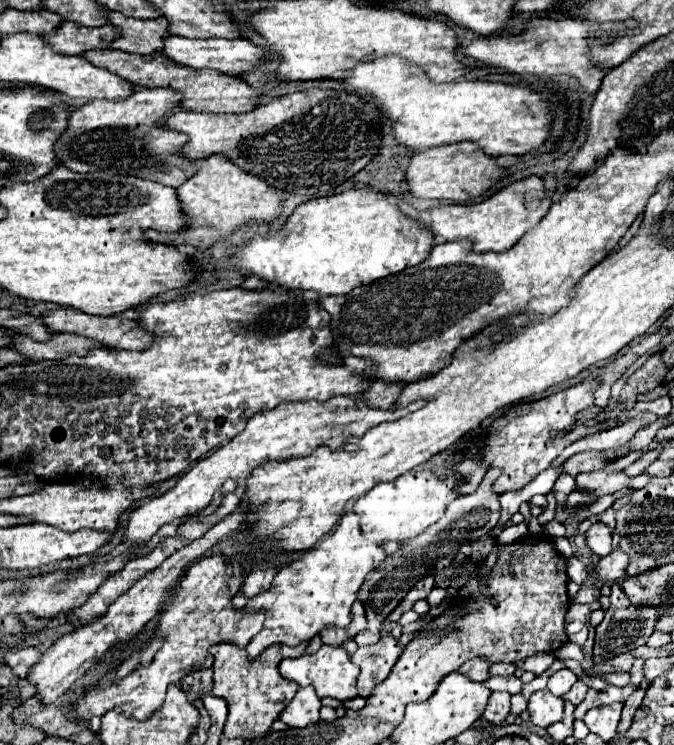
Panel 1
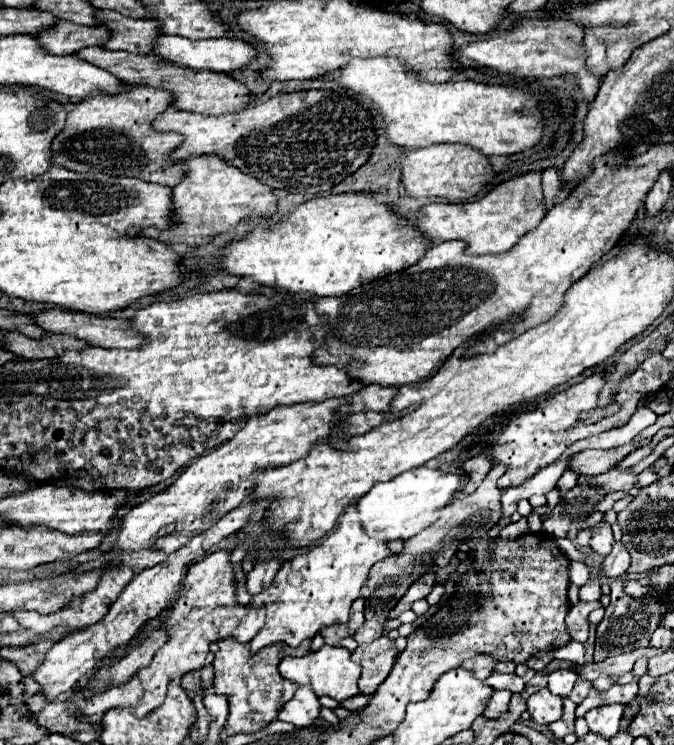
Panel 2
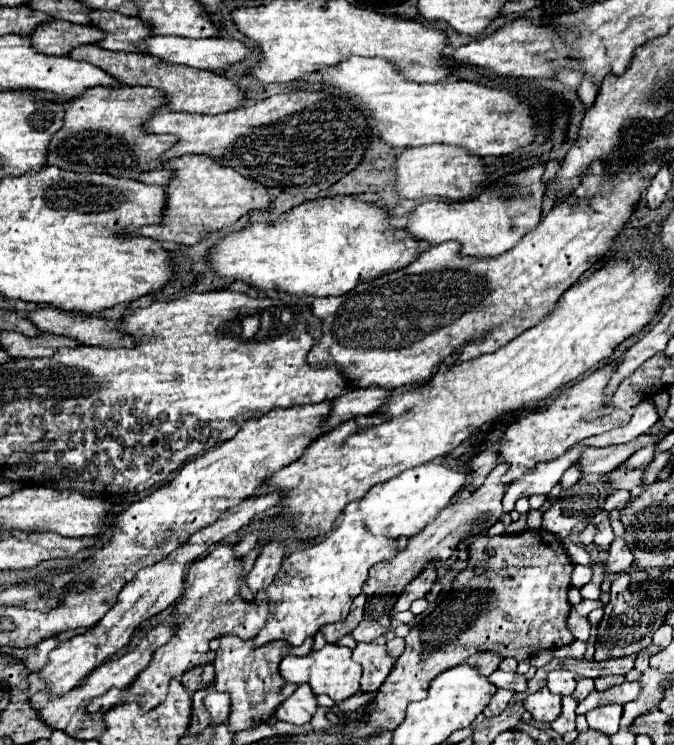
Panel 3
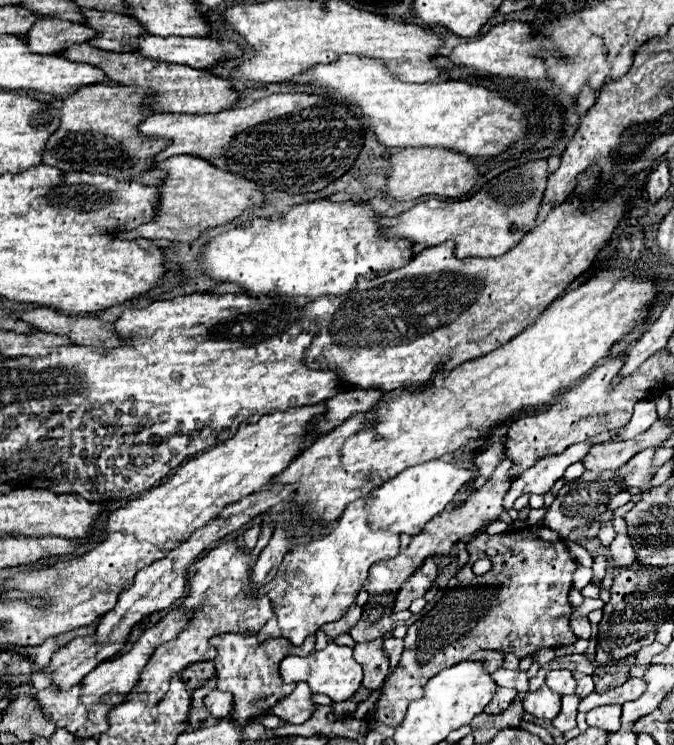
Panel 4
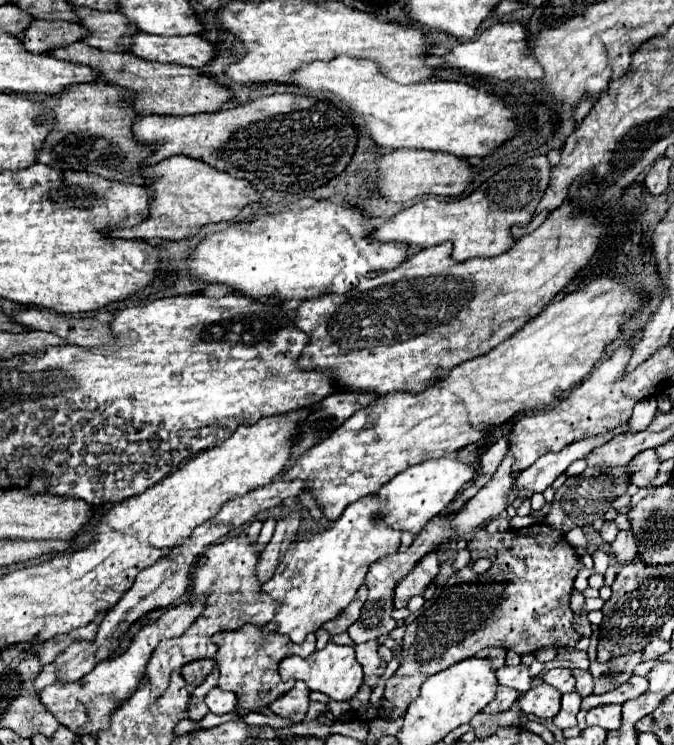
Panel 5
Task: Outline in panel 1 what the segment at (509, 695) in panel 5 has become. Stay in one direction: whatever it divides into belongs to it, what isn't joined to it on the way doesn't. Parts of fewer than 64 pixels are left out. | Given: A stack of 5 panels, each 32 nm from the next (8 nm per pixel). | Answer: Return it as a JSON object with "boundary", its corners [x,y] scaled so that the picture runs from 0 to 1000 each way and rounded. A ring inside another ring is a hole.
{"boundary":[[[736,929],[727,934],[724,948],[718,953],[718,964],[730,972],[730,974],[742,974],[751,961],[757,958],[757,934],[751,929]]]}

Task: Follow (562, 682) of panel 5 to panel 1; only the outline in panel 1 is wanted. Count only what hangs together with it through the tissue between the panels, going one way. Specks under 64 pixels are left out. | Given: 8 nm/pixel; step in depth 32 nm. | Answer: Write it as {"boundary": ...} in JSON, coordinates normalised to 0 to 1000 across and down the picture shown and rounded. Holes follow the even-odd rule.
{"boundary":[[[834,897],[828,902],[822,902],[816,910],[813,910],[813,926],[825,934],[837,934],[837,929],[843,929],[843,923],[849,923],[849,918],[855,915],[858,910],[843,899],[843,897]]]}

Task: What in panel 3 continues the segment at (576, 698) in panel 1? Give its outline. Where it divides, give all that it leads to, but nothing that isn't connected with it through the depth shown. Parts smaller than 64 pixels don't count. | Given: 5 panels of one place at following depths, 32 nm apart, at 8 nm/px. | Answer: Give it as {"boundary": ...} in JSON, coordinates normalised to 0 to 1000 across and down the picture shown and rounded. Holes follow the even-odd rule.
{"boundary":[[[861,910],[858,918],[855,918],[855,926],[849,929],[849,937],[858,940],[858,942],[864,942],[878,926],[881,926],[881,915],[875,910]]]}

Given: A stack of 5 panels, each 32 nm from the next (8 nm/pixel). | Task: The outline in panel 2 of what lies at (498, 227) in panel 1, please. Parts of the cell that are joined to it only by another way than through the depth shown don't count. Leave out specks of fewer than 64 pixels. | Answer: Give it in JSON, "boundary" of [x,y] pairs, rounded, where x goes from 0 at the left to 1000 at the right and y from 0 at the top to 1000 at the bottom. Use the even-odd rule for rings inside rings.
{"boundary":[[[801,231],[760,239],[700,274],[635,274],[626,279],[632,293],[611,295],[611,301],[644,328],[662,322],[688,322],[694,328],[694,341],[742,341],[748,336],[757,336],[807,293],[810,274],[801,239]]]}

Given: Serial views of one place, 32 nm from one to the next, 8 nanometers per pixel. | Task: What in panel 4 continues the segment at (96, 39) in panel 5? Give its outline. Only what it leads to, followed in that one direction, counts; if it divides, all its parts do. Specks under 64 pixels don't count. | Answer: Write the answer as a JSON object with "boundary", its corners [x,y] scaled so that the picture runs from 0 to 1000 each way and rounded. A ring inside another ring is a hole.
{"boundary":[[[125,13],[128,32],[148,43],[148,51],[134,54],[136,62],[163,70],[202,70],[205,51],[217,46],[211,32],[187,19],[172,16],[148,16],[148,13]]]}

